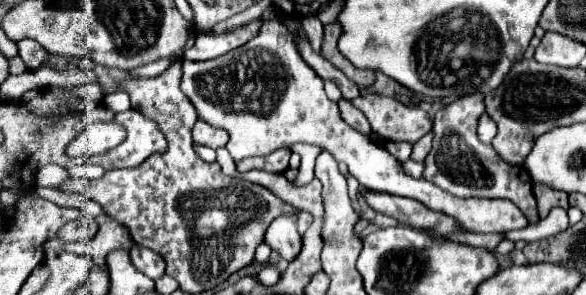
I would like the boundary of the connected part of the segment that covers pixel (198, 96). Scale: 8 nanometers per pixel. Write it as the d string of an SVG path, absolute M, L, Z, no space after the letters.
M269 21L261 27L257 37L253 37L249 43L245 43L239 49L233 49L217 59L211 61L183 61L183 79L181 79L181 91L189 97L189 101L195 105L197 115L207 121L213 127L221 127L229 133L227 149L231 157L237 161L253 155L269 155L279 147L291 147L291 143L313 143L325 147L337 161L343 161L349 167L349 173L359 181L359 185L365 191L377 191L377 193L389 193L399 197L417 199L423 205L427 205L433 211L447 213L455 217L467 231L473 233L505 233L511 229L523 229L529 225L527 217L505 199L461 199L453 197L451 193L441 193L441 189L425 179L413 179L401 171L401 163L379 143L375 143L371 137L361 135L359 131L345 125L345 121L339 117L339 107L333 103L325 91L323 91L323 79L301 61L301 53L297 53L297 41L295 35L279 21Z

